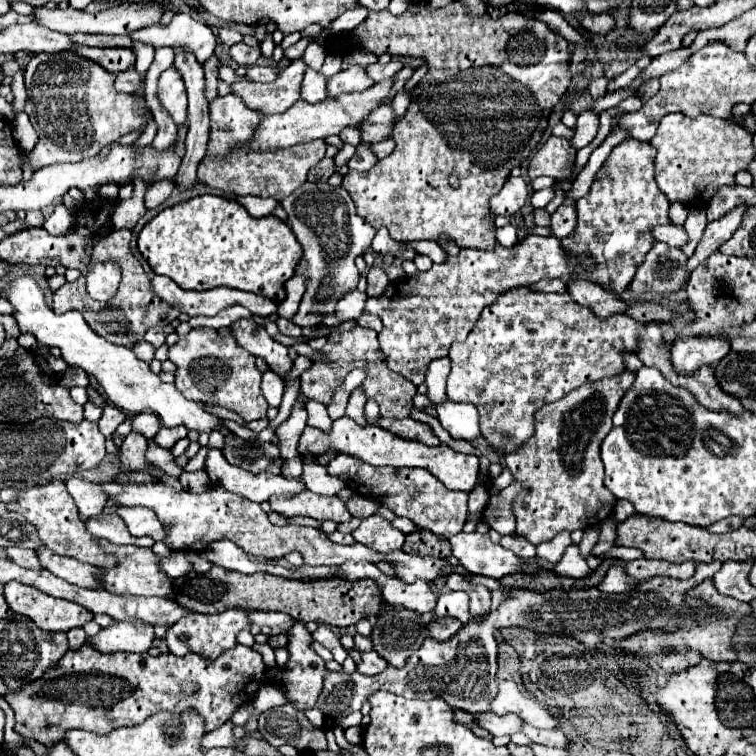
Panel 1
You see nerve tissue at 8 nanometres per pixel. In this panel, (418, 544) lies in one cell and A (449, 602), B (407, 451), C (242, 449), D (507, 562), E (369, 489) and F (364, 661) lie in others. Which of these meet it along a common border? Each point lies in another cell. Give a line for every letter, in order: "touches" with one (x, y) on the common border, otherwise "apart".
A: apart
B: apart
C: apart
D: touches (450, 547)
E: touches (434, 533)
F: apart

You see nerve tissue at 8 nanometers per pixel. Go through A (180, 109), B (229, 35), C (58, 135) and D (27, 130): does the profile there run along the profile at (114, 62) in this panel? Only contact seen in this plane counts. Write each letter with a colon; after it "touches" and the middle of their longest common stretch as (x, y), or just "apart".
A: apart
B: apart
C: touches (95, 61)
D: apart

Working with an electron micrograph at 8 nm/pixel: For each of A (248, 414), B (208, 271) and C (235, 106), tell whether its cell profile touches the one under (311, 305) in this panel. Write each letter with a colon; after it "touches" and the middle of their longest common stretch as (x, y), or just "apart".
A: apart
B: touches (298, 242)
C: touches (293, 192)

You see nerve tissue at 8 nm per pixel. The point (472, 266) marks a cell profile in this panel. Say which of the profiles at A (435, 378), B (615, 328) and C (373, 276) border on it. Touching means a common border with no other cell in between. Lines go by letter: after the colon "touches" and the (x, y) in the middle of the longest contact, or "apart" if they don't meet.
A: touches (429, 364)
B: touches (480, 315)
C: touches (381, 292)

